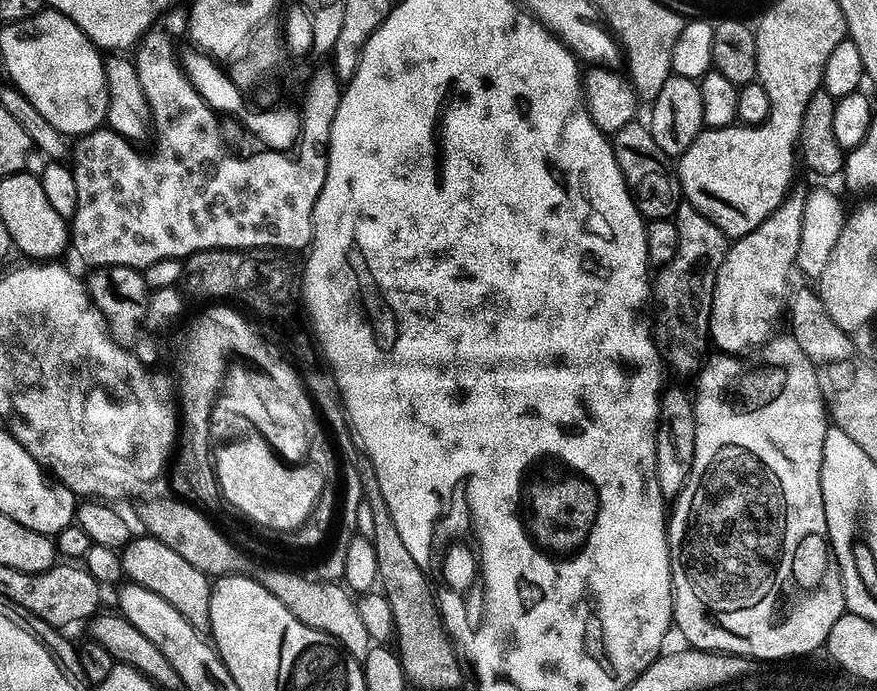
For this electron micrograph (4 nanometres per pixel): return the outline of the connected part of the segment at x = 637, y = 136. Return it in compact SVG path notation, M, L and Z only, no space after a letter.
M632 123L614 136L616 161L619 163L624 160L624 165L619 169L622 172L628 168L628 173L623 176L623 183L630 189L635 207L645 221L672 220L684 200L680 174L662 146L658 146L658 142L652 137L651 127L644 125L643 128L641 124Z

